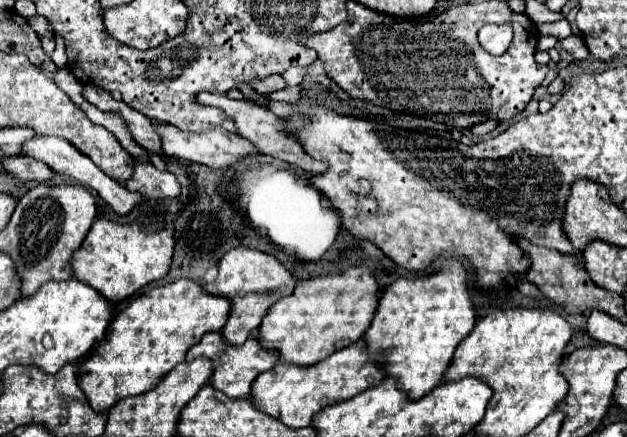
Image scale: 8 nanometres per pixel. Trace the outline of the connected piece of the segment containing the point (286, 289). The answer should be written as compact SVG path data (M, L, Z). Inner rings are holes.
M234 247L230 249L218 263L218 277L216 281L204 285L204 289L212 295L224 295L230 299L230 319L226 321L222 335L228 343L244 343L248 335L254 335L262 323L262 317L278 299L290 295L294 291L296 279L294 275L274 257L256 249L248 247Z

